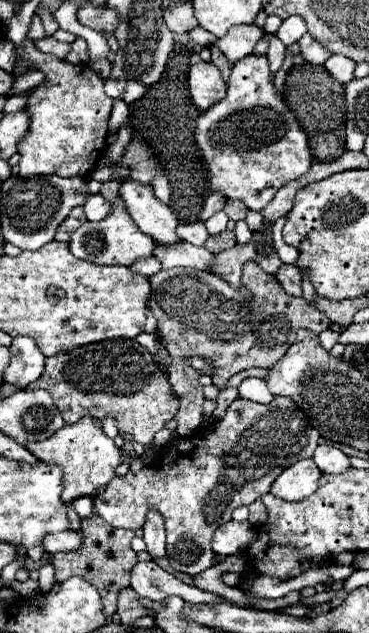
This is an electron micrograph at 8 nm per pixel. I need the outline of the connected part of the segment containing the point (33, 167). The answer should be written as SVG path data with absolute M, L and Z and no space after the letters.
M31 41L17 49L17 57L23 57L25 65L35 65L47 75L47 81L35 87L27 101L27 109L33 115L29 133L19 143L19 175L85 177L95 167L109 131L113 99L105 95L103 79L87 63L71 65L53 55L39 53Z

